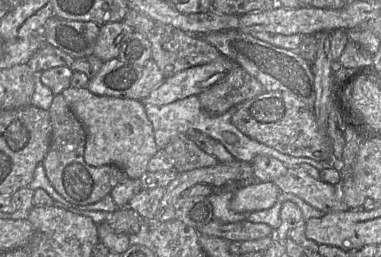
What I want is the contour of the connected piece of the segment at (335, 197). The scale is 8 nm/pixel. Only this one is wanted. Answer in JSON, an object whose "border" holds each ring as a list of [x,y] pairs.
{"border":[[[287,165],[287,172],[273,181],[282,193],[292,193],[325,213],[350,210],[337,186],[315,179],[292,166]]]}

